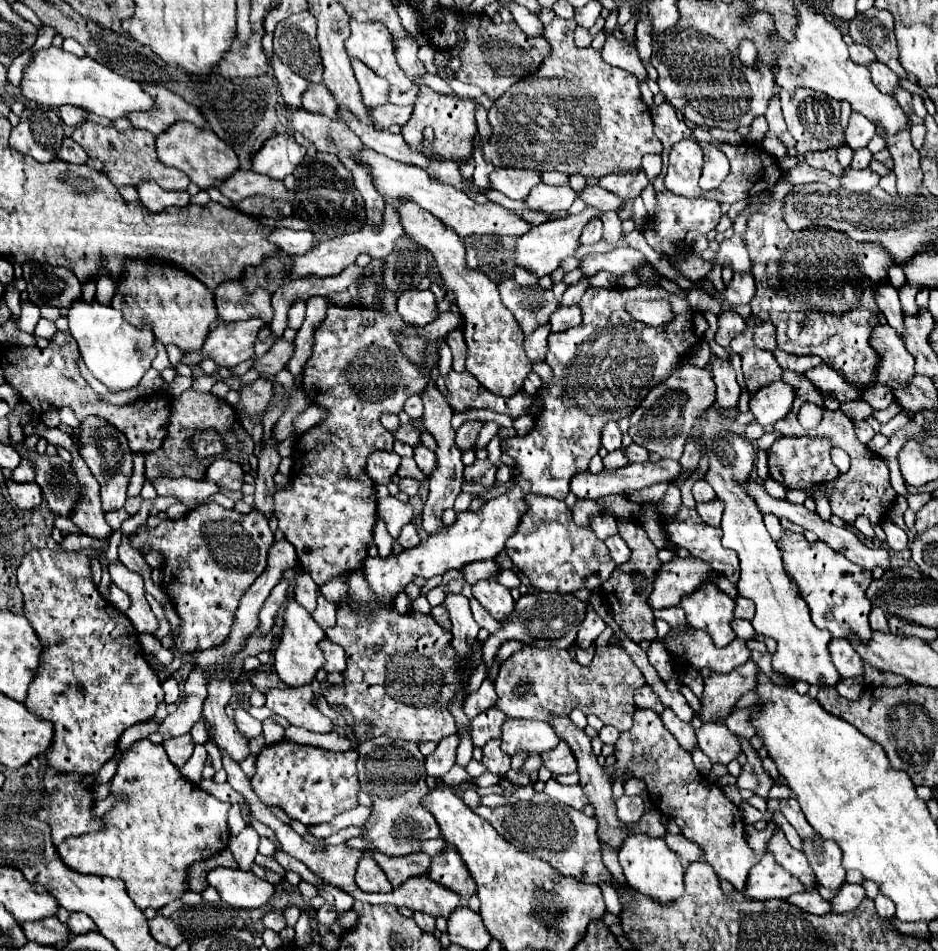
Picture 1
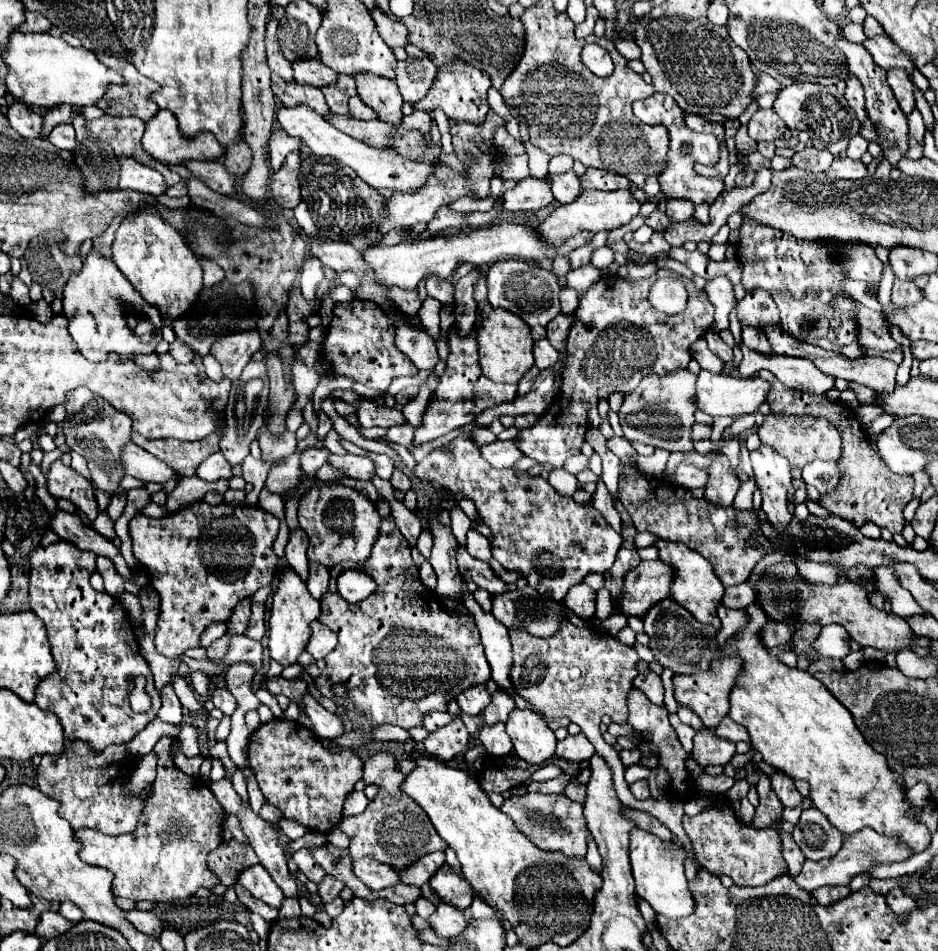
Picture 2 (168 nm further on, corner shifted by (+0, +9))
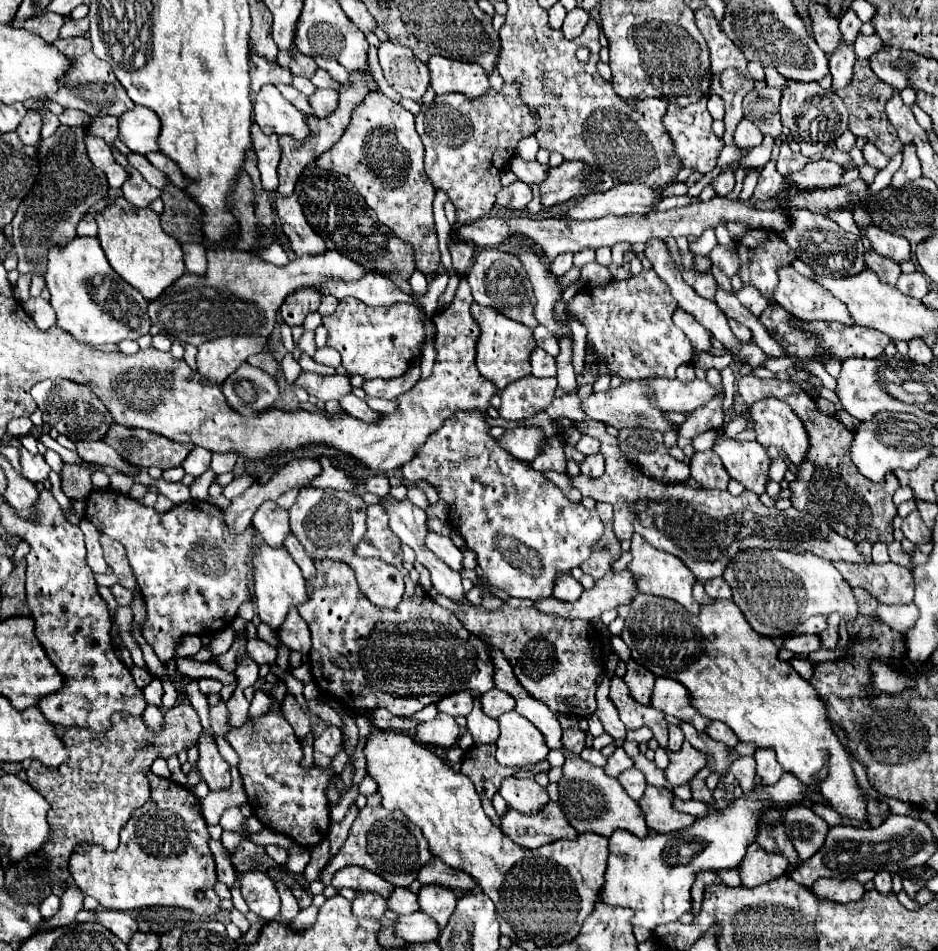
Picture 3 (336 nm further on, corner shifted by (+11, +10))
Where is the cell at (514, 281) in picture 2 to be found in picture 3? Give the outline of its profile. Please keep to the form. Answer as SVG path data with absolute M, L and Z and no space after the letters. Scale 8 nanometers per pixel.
M500 249L480 251L476 255L466 279L472 287L472 295L474 295L476 303L494 307L502 315L526 325L528 329L536 329L538 321L534 317L534 307L536 307L534 289L532 289L532 283L528 281L528 273L524 269L524 265L520 263L520 259L516 259L516 255L504 253Z

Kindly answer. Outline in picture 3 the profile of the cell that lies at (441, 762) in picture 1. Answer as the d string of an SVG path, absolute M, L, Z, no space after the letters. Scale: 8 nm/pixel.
M438 713L432 721L422 723L422 727L416 731L416 739L422 745L432 745L432 747L442 747L442 749L454 747L458 737L460 737L458 723L454 721L454 717L446 713Z

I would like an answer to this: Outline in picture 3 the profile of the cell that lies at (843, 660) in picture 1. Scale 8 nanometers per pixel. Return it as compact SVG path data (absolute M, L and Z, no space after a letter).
M792 635L792 637L784 639L782 647L790 649L796 655L808 655L808 653L820 649L822 643L820 643L818 635Z

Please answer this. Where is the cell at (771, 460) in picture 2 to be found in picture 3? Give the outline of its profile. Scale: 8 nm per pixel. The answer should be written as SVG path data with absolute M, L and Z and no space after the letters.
M720 431L712 451L722 459L732 479L740 481L748 491L754 491L756 495L766 493L766 485L770 481L768 469L772 459L768 457L768 451L758 441L750 443L750 441L724 439Z

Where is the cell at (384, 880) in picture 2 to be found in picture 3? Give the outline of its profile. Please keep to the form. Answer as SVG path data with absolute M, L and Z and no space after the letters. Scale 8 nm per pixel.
M348 865L344 869L340 869L334 879L332 879L332 885L336 889L340 887L350 887L354 891L376 891L380 893L382 897L390 897L390 893L394 891L394 885L384 881L380 875L364 869L364 867L358 867L358 865Z

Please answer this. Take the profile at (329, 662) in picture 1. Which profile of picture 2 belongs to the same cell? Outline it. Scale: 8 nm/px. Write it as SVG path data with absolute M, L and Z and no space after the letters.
M317 620L311 624L311 640L307 642L307 652L315 658L315 660L323 660L337 644L337 636L335 632L331 632L327 626L319 624Z

